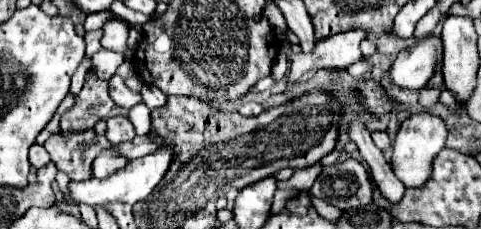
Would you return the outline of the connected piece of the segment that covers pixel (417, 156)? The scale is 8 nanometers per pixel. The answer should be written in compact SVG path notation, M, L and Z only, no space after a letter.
M415 112L407 120L403 120L403 124L401 124L399 132L397 132L397 138L395 138L395 146L393 146L393 160L391 160L391 164L393 164L395 176L407 188L421 186L431 174L431 160L445 146L445 138L447 138L447 126L441 120L441 116L437 116L437 114Z

